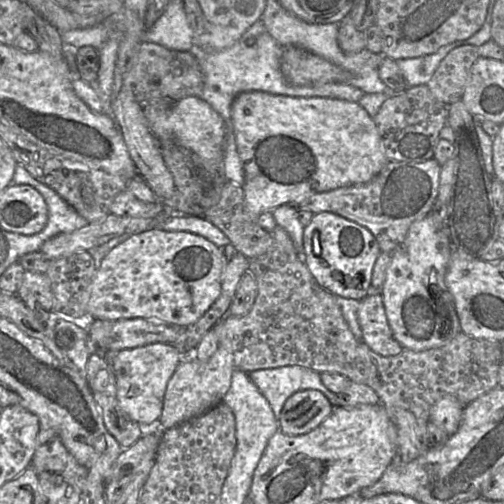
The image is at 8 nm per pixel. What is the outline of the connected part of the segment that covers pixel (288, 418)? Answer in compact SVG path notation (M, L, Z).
M318 390L298 391L283 405L277 419L279 430L289 436L306 434L318 427L333 408Z

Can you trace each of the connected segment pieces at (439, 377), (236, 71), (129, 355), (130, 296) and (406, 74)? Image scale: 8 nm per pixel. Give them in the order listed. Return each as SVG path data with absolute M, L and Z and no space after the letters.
M273 241L272 247L266 253L250 259L249 272L257 283L257 296L251 310L240 317L228 314L211 329L217 337L218 347L223 347L232 355L234 370L249 373L297 365L319 374L337 373L349 381L370 387L378 396L395 428L394 456L390 464L394 467L404 467L431 448L427 437L427 424L430 410L437 401L444 397L453 397L459 403L467 405L498 386L502 342L474 338L461 331L439 348L419 352L403 350L395 356L380 356L362 340L355 339L333 295L318 285L300 255L299 258L290 260L287 253L281 247L276 247Z
M247 31L240 40L231 47L209 52L199 52L200 66L204 75L204 85L199 96L223 118L226 126L224 141L223 173L229 182L243 187L245 173L240 159L231 121L231 106L237 95L246 91L263 91L275 95L293 97L327 97L358 102L364 92L350 83L330 82L315 86L297 86L288 83L281 70L280 59L282 46L270 35L264 32L255 39L247 39Z
M152 343L116 352L112 360L112 372L116 381L118 405L124 416L144 426L154 426L159 423L169 379L181 360L193 358L195 351L181 355L169 343Z
M149 229L132 235L96 263L85 316L106 321L141 318L187 327L220 295L224 266L223 249L197 234Z
M462 43L447 44L437 52L416 58L405 58L395 60L407 87L425 85L433 76L442 59L454 48Z

